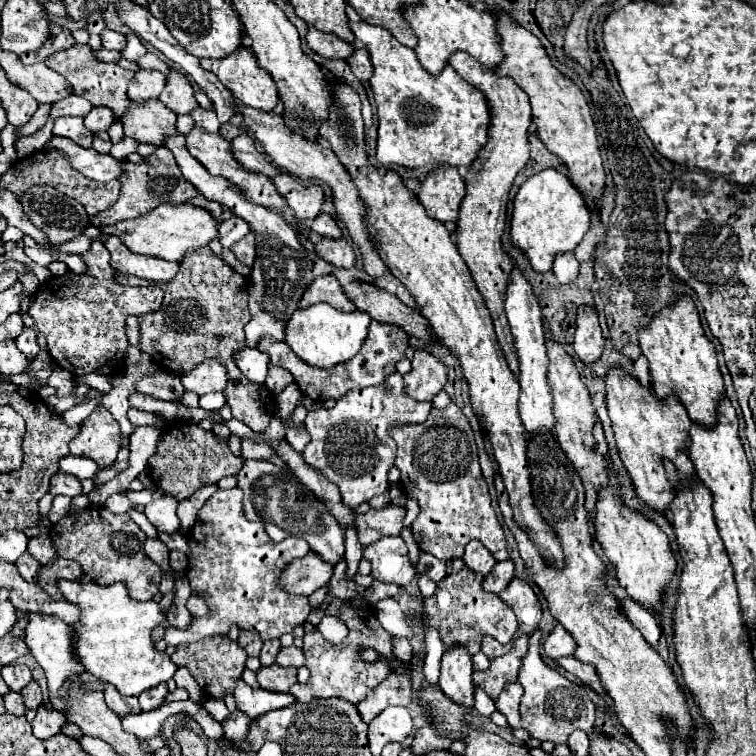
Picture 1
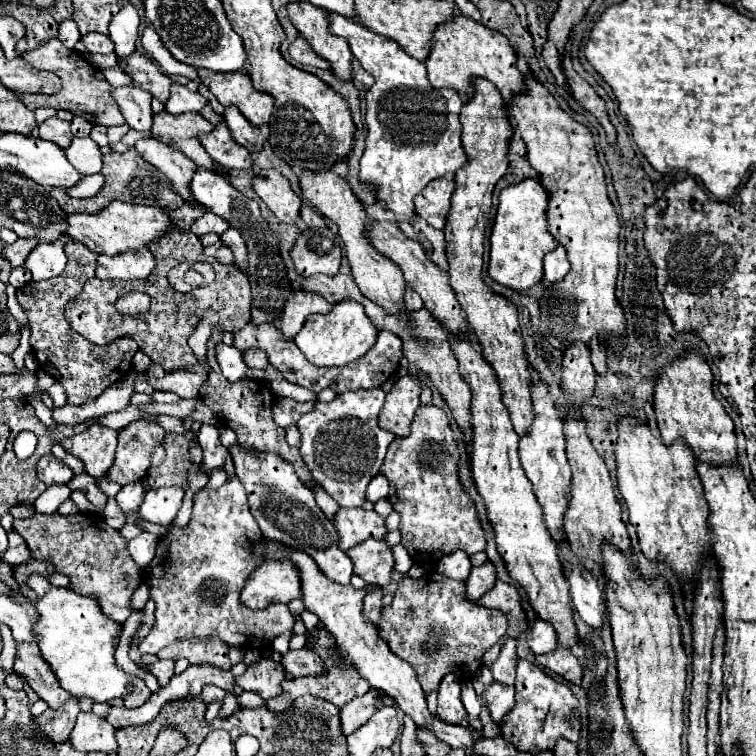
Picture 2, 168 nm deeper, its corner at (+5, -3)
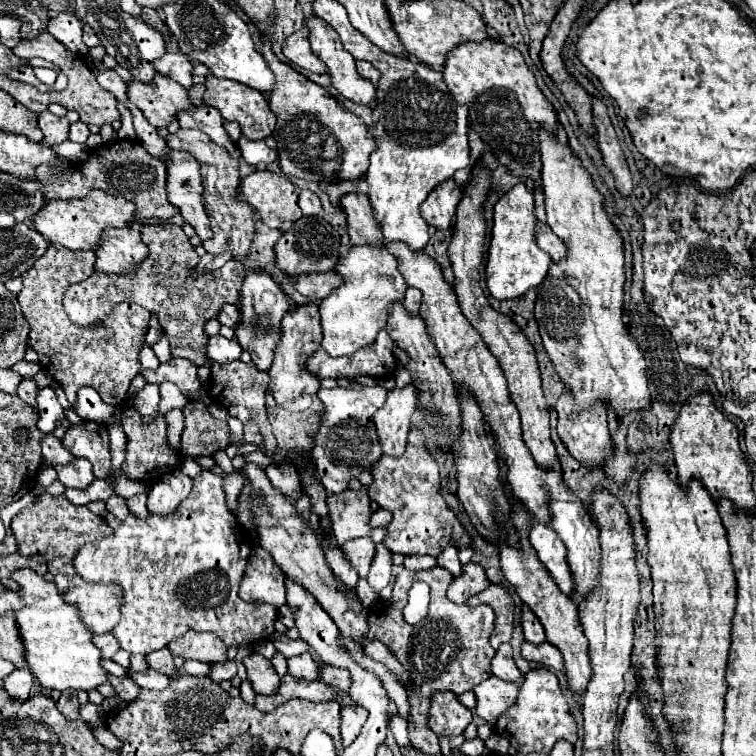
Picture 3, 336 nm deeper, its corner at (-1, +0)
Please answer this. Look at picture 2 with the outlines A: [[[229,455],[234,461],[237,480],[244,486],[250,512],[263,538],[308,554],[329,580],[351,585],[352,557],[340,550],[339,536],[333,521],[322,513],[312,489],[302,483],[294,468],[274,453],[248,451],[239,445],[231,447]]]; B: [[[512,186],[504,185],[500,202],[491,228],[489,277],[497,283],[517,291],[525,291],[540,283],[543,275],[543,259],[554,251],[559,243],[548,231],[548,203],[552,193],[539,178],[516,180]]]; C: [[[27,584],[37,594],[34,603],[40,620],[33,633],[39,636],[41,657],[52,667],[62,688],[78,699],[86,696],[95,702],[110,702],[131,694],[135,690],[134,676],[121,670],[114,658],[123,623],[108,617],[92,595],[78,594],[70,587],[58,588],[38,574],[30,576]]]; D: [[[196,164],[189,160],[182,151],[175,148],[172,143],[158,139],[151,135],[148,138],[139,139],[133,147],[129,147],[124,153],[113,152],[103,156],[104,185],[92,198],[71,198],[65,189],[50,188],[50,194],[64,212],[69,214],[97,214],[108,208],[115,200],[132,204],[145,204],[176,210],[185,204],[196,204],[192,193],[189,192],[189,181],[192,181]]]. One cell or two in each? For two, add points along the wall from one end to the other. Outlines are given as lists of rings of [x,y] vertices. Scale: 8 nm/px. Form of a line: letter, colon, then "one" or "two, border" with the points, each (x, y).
A: one
B: one
C: one
D: two, border (133, 146), (142, 157), (155, 165), (166, 176), (171, 183), (171, 187), (185, 200)

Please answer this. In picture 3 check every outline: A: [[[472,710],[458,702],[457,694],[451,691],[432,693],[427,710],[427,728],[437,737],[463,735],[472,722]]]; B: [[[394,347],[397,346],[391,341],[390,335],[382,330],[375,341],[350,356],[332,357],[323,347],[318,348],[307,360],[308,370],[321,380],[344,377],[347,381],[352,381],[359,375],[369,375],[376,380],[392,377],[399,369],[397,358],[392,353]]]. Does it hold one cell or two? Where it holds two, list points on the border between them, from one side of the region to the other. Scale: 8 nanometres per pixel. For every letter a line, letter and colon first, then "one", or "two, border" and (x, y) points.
A: one
B: one

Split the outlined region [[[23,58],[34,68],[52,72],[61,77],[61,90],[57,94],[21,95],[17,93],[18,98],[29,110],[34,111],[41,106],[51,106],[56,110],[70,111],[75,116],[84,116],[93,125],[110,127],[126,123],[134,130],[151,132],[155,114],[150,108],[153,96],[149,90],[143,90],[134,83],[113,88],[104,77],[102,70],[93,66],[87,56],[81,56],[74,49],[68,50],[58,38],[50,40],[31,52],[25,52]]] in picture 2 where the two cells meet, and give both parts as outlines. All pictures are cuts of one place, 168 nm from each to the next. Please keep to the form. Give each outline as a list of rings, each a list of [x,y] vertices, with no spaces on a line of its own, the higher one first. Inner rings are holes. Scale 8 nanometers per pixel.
[[[58,38],[50,40],[50,42],[35,48],[31,52],[25,52],[24,60],[34,66],[47,72],[52,72],[61,77],[61,90],[57,94],[31,94],[21,95],[17,93],[18,98],[24,102],[29,110],[36,110],[41,106],[51,106],[56,110],[67,110],[75,116],[84,116],[93,125],[102,125],[106,127],[123,125],[125,123],[124,115],[114,97],[112,96],[113,87],[106,80],[102,70],[93,66],[87,56],[81,56],[77,52],[68,50],[62,45],[62,41]]]
[[[130,83],[121,88],[113,88],[112,96],[124,115],[125,123],[134,130],[151,132],[154,113],[150,108],[152,93]]]

